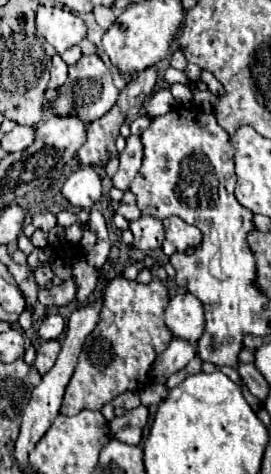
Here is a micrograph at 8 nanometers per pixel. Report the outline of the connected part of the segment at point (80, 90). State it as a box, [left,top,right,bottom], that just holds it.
[52,56,118,122]

